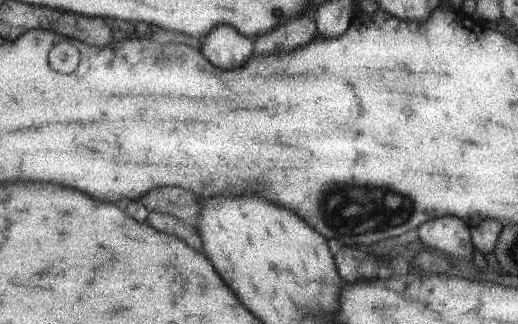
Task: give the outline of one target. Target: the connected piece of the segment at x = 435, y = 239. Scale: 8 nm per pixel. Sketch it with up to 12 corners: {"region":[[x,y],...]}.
{"region":[[438,217],[416,229],[420,241],[468,261],[472,237],[458,217]]}

